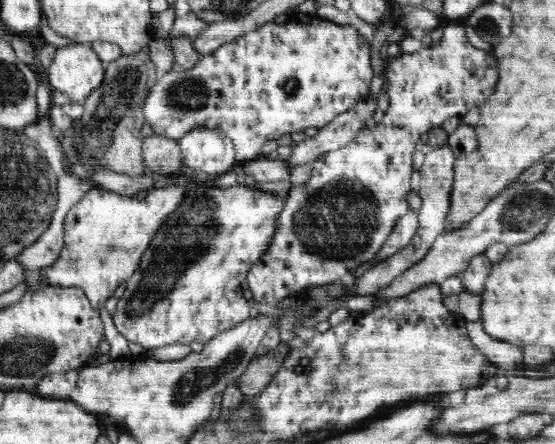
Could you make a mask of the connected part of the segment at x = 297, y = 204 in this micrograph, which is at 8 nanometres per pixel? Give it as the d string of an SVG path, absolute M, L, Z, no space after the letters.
M454 21L444 25L443 37L437 44L433 42L432 45L426 49L422 48L411 54L401 52L397 57L390 58L384 73L384 84L387 82L385 93L388 95L389 107L384 111L382 119L380 119L372 129L362 128L346 147L341 147L340 149L336 149L336 151L328 151L328 153L320 155L316 161L311 163L311 177L309 181L303 185L291 187L287 191L284 211L280 212L280 217L277 219L277 226L275 227L275 234L271 239L271 245L268 246L263 257L248 270L247 281L248 287L253 295L253 301L255 303L276 305L278 301L286 299L286 297L292 295L294 291L302 292L302 289L308 289L310 285L312 285L312 287L320 287L320 285L334 283L334 279L332 279L332 269L334 269L334 267L336 267L336 273L340 273L340 267L342 267L342 271L352 271L352 269L356 269L358 265L370 261L370 257L375 257L375 255L382 250L383 243L386 242L388 234L393 230L397 220L408 212L409 206L406 202L406 196L412 190L410 183L412 181L412 173L414 173L412 154L416 151L415 145L419 143L420 135L426 133L430 128L441 127L441 124L449 117L464 117L472 107L480 107L481 109L485 104L484 101L487 101L488 97L493 94L498 78L499 68L496 56L492 51L486 52L479 48L474 48L474 46L468 42L466 29L462 21Z

